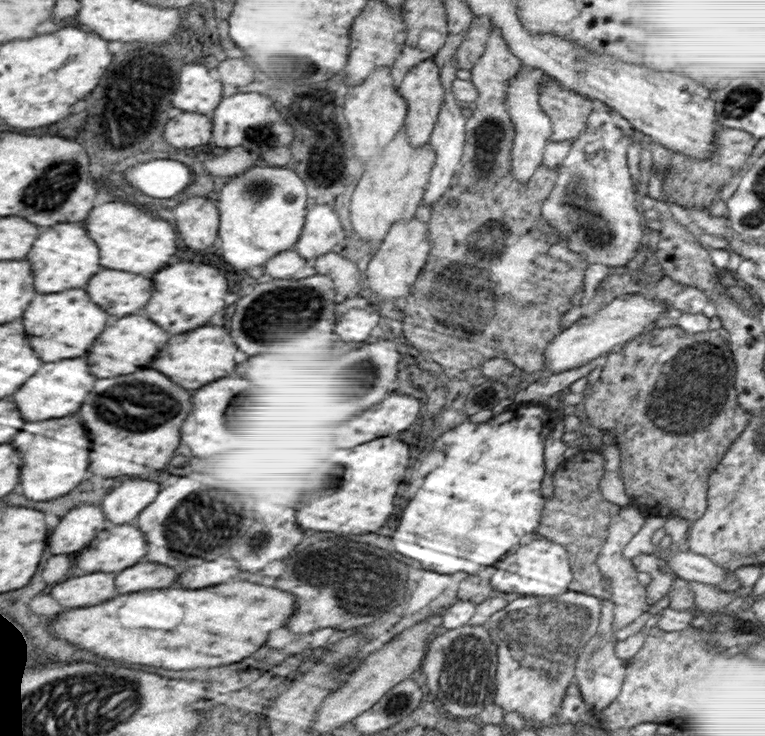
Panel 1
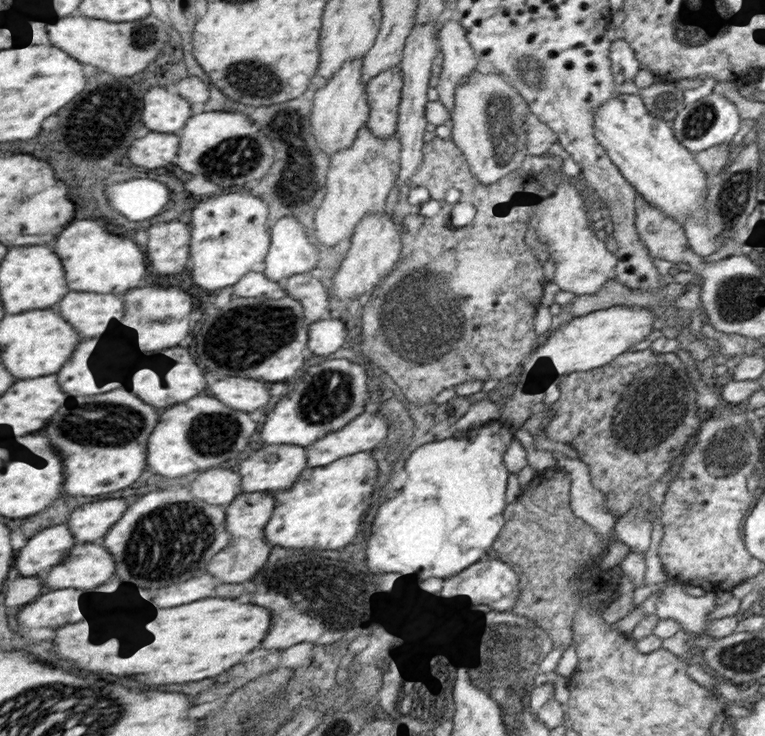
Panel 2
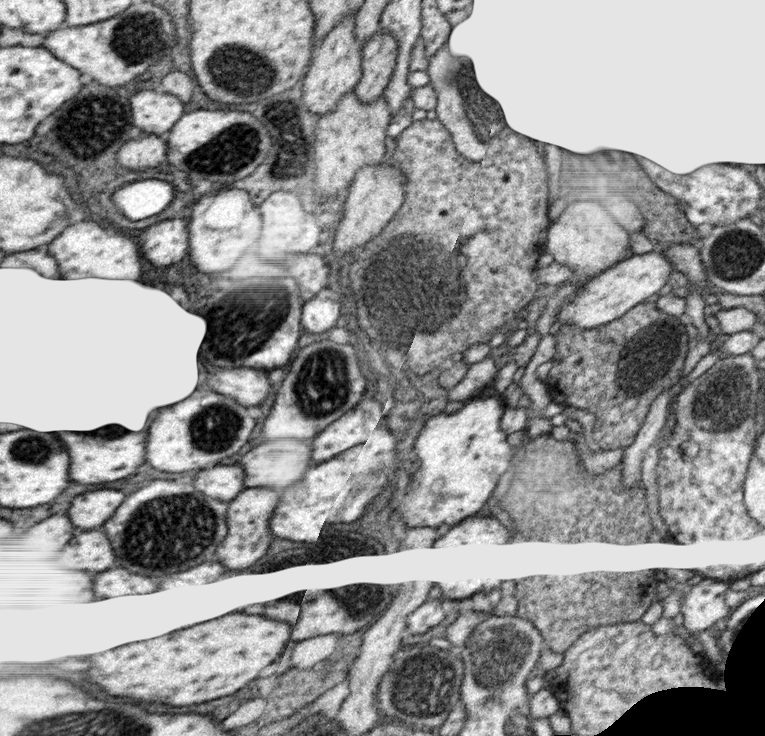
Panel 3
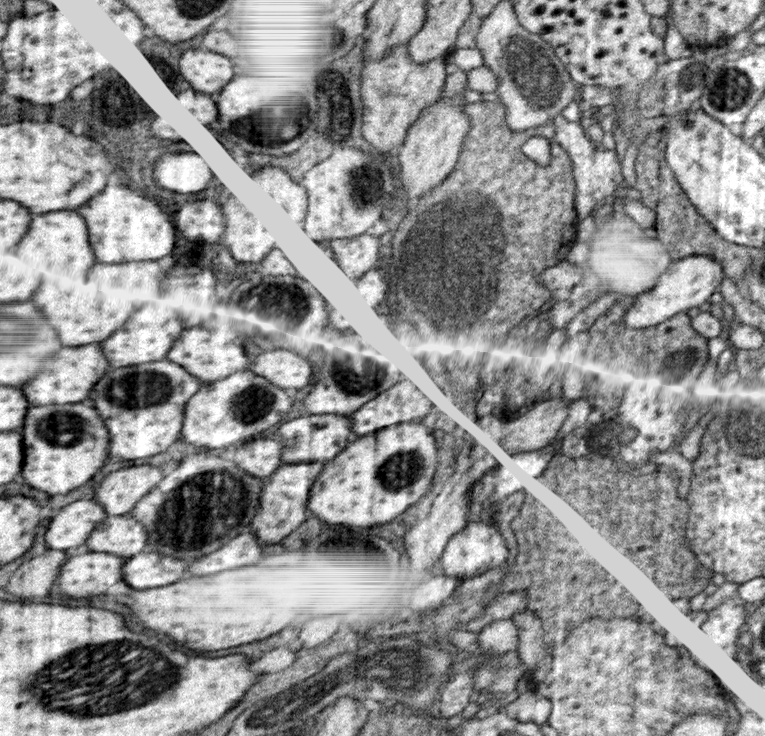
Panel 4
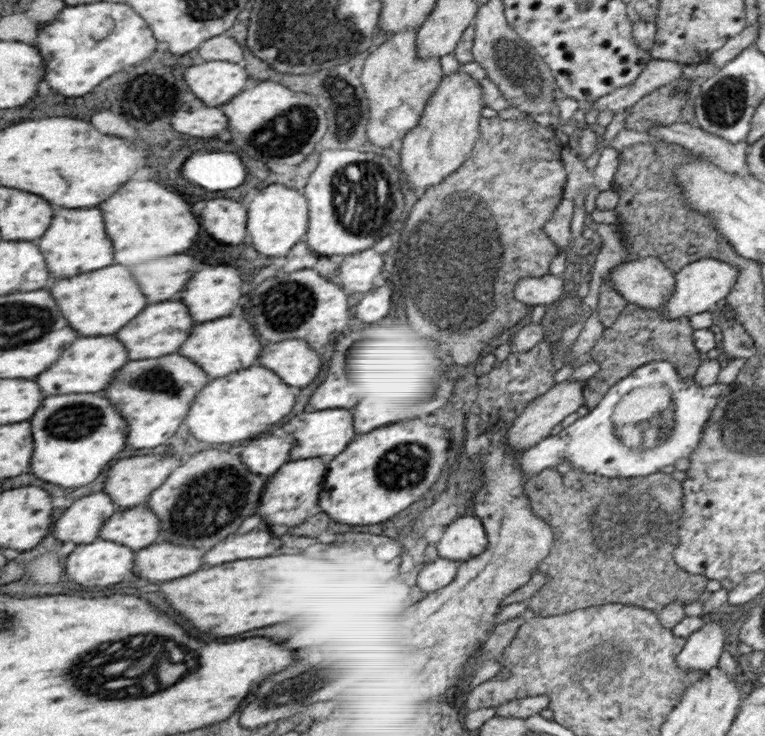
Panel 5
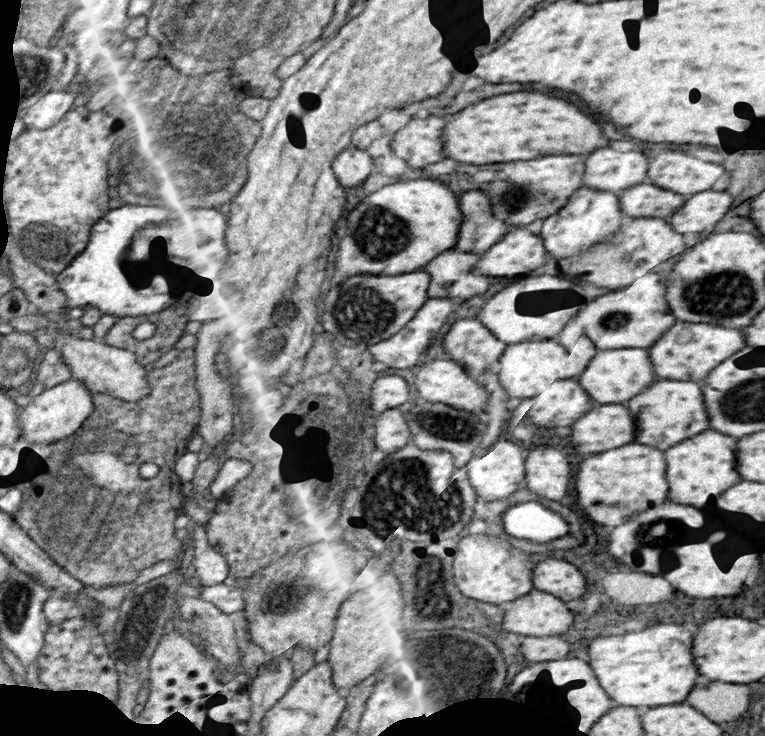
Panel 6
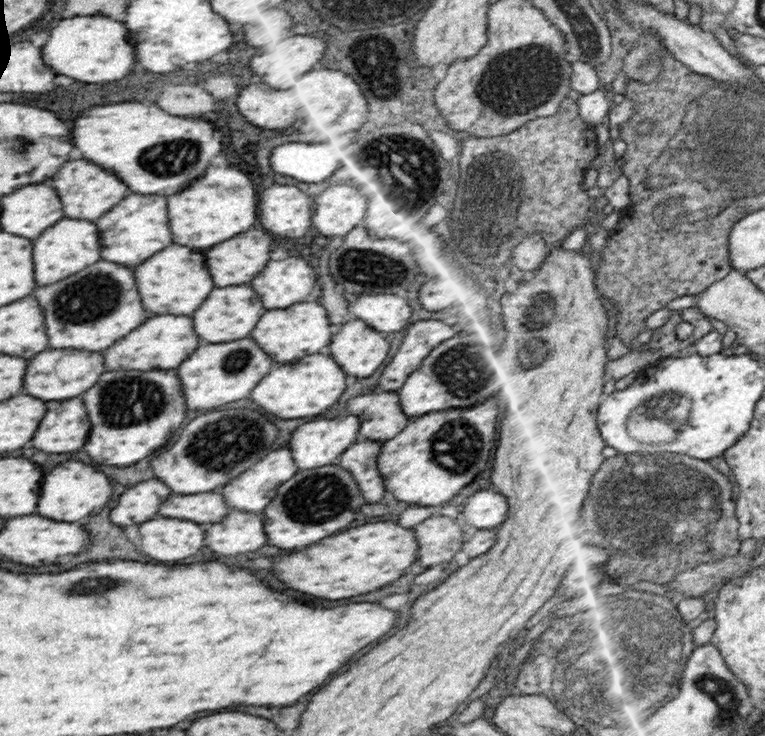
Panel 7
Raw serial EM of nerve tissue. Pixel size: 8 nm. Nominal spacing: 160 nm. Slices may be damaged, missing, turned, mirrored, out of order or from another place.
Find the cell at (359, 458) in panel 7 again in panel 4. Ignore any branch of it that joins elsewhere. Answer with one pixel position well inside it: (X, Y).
(285, 501)

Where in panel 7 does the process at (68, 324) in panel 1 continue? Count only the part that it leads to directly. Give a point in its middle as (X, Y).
(177, 283)

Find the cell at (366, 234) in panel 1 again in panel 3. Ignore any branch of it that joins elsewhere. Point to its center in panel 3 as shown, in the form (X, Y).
(353, 136)

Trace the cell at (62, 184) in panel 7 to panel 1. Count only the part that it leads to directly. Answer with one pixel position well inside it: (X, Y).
(13, 238)

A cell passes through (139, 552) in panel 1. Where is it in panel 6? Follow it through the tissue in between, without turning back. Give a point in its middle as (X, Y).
(638, 200)

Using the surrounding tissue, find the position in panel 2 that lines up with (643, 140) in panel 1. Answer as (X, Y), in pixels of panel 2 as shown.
(604, 159)

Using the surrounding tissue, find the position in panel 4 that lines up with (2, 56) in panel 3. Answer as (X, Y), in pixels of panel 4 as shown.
(32, 18)

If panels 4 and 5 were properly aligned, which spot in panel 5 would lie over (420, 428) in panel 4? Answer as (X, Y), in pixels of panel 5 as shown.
(416, 424)

